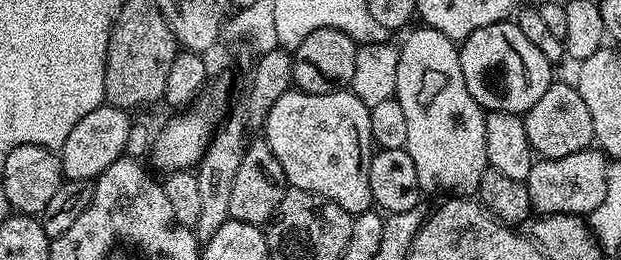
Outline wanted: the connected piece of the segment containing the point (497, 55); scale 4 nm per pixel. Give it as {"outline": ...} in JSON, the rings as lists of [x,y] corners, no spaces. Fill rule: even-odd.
{"outline":[[[507,21],[504,23],[493,23],[484,25],[484,29],[476,29],[467,39],[461,40],[458,47],[458,64],[460,73],[464,73],[464,85],[468,85],[468,93],[482,106],[482,110],[489,113],[491,111],[507,111],[513,115],[522,115],[544,97],[544,93],[552,82],[552,64],[546,60],[544,53],[520,33],[517,22]]]}

